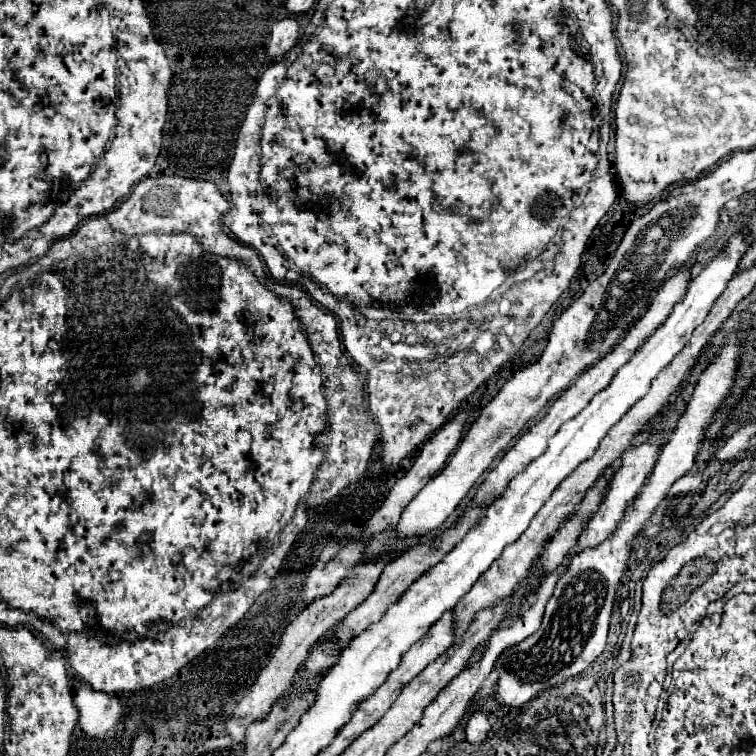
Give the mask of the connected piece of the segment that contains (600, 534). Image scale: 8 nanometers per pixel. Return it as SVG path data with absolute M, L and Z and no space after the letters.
M655 432L649 442L645 442L645 444L639 446L639 448L631 448L631 450L627 450L627 452L623 454L623 458L621 458L621 468L615 472L615 476L613 476L613 480L611 480L609 494L605 496L603 504L599 506L599 510L597 510L597 512L593 514L593 518L589 520L587 528L581 532L581 536L579 536L579 540L577 540L577 546L571 548L571 552L567 552L565 560L563 560L563 572L569 568L571 556L575 556L575 554L579 554L579 552L583 552L583 550L587 550L587 548L599 546L605 538L609 538L609 536L615 532L619 520L623 518L623 512L627 510L627 504L629 504L631 500L635 500L635 496L639 494L643 482L645 482L647 476L653 472L653 466L655 466L655 462L657 462L657 454L659 454L659 450L661 450L659 438L661 438L661 432Z

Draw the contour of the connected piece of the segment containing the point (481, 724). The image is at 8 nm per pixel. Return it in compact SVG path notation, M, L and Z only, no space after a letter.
M473 712L469 722L467 722L467 740L471 744L481 744L485 738L487 738L487 732L489 732L489 722L487 722L487 716L483 712Z

